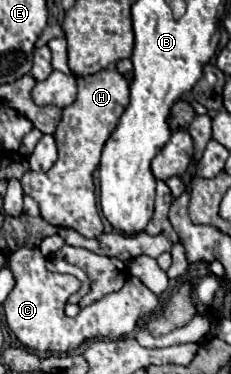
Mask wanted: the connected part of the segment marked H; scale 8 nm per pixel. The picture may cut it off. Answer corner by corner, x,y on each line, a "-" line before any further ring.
106,67
94,75
78,77
78,97
72,105
62,109
60,123
56,125
58,161
46,173
26,173
20,183
24,193
34,197
40,205
40,215
56,225
76,229
84,237
98,237
104,229
94,195
94,169
100,163
100,153
108,137
116,131
124,109
128,107
128,89
132,79
116,71
116,67

